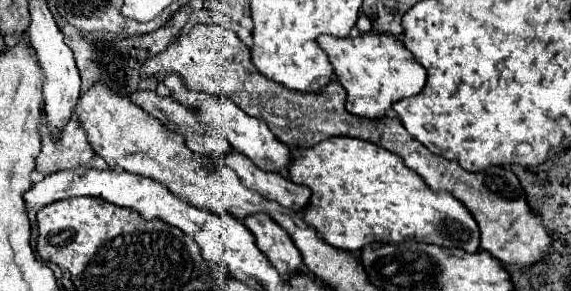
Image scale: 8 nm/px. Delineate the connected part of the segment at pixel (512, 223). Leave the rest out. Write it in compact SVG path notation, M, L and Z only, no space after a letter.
M196 25L188 35L178 37L166 51L158 53L156 57L150 57L144 65L142 65L142 75L144 77L162 77L170 71L176 71L182 75L182 79L186 81L186 87L192 91L202 91L202 93L212 93L212 95L220 95L224 99L232 99L244 113L248 113L250 117L256 117L260 121L264 121L270 131L290 149L300 149L300 147L312 147L328 137L358 137L364 141L370 141L374 145L380 145L396 155L400 155L406 163L406 167L410 167L412 171L416 171L426 185L432 191L450 191L450 195L454 195L460 203L464 203L464 207L472 213L472 217L476 219L478 227L480 227L480 249L488 251L490 255L494 255L496 259L500 259L502 263L512 263L512 265L532 265L536 261L540 261L546 253L546 249L550 247L550 237L546 235L546 227L542 225L542 221L538 217L534 217L526 205L526 195L516 179L516 175L510 171L508 165L504 167L490 167L486 171L480 173L468 173L464 171L458 161L448 161L440 155L430 153L424 145L420 145L420 141L416 141L400 123L400 119L396 117L380 117L380 119L364 119L358 115L350 115L344 107L346 103L346 91L342 89L342 85L338 81L330 81L326 87L322 87L318 93L302 93L302 91L290 91L284 85L270 81L264 75L258 75L250 57L250 49L240 41L240 37L234 31L228 31L222 25Z

